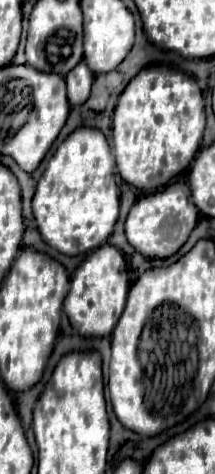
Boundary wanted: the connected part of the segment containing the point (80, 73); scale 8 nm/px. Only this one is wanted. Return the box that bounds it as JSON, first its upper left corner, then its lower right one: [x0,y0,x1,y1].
[66,62,94,106]

